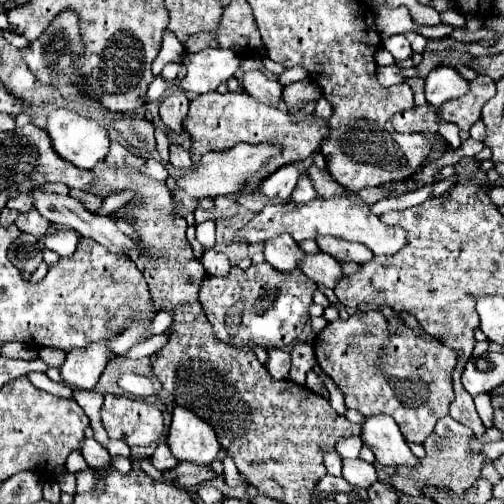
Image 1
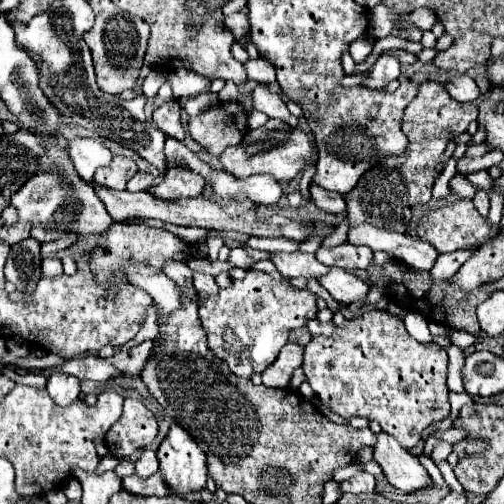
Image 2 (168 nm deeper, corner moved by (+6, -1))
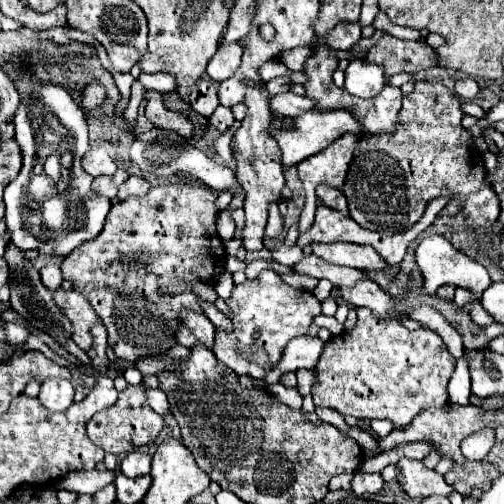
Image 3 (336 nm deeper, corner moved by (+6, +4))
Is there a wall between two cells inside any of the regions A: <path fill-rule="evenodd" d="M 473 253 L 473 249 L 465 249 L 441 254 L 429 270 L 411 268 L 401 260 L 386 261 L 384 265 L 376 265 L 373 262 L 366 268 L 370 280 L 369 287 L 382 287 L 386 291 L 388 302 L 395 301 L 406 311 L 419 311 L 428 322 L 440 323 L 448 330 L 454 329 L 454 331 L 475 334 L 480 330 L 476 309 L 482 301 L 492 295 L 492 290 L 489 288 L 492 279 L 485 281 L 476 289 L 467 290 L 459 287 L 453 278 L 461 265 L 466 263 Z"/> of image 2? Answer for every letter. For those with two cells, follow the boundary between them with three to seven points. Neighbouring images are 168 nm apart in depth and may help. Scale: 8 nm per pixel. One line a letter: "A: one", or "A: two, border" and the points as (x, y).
A: two, border (429, 270), (433, 279), (452, 278)

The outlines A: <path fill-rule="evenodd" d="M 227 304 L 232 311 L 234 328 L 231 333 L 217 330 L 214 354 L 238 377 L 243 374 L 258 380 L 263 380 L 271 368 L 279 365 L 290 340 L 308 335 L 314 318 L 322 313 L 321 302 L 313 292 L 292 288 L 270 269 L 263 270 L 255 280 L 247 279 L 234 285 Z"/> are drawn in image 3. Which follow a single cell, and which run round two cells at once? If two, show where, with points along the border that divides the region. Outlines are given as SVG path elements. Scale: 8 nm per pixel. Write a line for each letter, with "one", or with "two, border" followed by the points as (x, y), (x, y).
A: one

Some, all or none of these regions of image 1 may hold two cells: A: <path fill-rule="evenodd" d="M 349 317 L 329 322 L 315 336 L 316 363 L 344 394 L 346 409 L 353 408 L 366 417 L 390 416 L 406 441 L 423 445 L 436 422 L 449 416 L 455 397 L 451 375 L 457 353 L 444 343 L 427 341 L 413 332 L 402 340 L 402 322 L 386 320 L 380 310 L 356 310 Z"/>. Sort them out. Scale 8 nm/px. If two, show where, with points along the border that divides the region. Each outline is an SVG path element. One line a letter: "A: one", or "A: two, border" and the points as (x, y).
A: one

